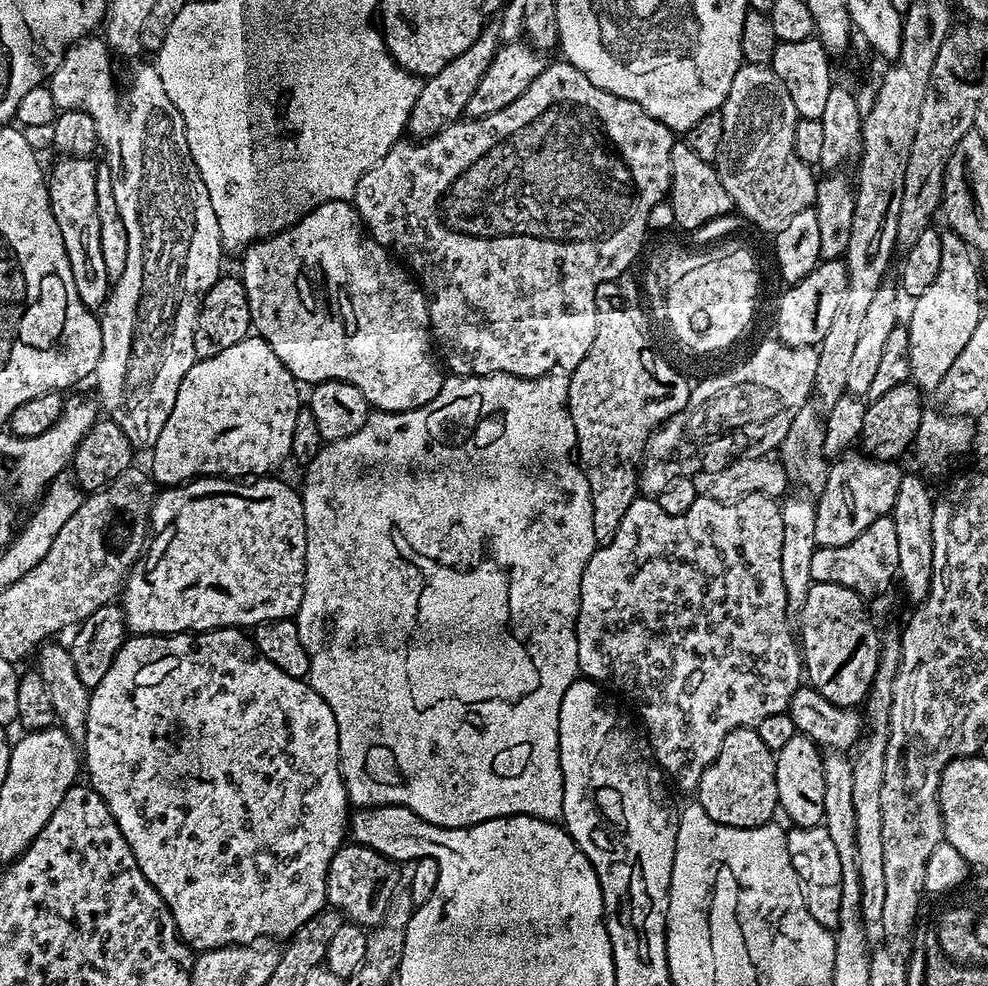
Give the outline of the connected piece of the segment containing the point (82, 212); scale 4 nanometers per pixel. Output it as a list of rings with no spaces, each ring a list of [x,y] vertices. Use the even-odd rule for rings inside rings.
[[[65,156],[57,161],[46,176],[54,222],[58,222],[58,230],[62,230],[62,242],[66,246],[70,274],[74,274],[74,287],[78,290],[78,298],[82,298],[82,306],[100,310],[107,302],[108,293],[114,282],[106,274],[106,262],[102,259],[96,181],[98,164],[97,161],[94,162],[95,159],[83,156]]]

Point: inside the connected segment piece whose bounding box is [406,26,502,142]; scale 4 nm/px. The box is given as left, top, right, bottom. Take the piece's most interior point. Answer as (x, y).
(442, 100)

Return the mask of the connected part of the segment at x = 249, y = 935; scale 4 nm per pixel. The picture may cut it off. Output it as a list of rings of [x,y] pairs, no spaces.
[[[211,628],[208,632],[173,632],[167,636],[129,635],[125,639],[122,650],[118,650],[110,670],[106,670],[106,678],[102,678],[102,682],[98,682],[98,686],[91,689],[90,692],[90,710],[86,718],[86,738],[82,745],[82,764],[86,769],[86,776],[88,772],[89,778],[87,777],[87,779],[90,781],[91,788],[106,802],[106,806],[110,810],[118,830],[122,830],[122,838],[126,838],[142,874],[150,882],[150,886],[154,886],[154,890],[158,890],[158,894],[166,902],[166,906],[176,923],[176,928],[180,932],[180,937],[193,950],[226,948],[231,944],[256,944],[263,941],[260,940],[263,936],[269,936],[272,940],[280,940],[279,942],[287,941],[303,924],[310,922],[319,912],[323,912],[328,904],[330,862],[334,858],[334,854],[345,843],[346,829],[350,824],[348,791],[344,789],[344,780],[340,776],[338,722],[334,716],[334,710],[330,708],[326,698],[322,698],[322,694],[318,694],[312,689],[312,685],[308,683],[307,679],[291,676],[278,670],[278,666],[274,666],[274,662],[270,662],[270,658],[266,658],[256,649],[255,639],[248,637],[247,640],[244,636],[247,635],[238,628]]]

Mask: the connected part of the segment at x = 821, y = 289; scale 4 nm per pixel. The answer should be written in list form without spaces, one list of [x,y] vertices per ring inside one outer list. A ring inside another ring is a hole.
[[[843,259],[825,260],[802,282],[785,287],[776,308],[776,332],[781,344],[791,348],[816,348],[826,338],[830,322],[838,318],[848,290],[848,269]]]

